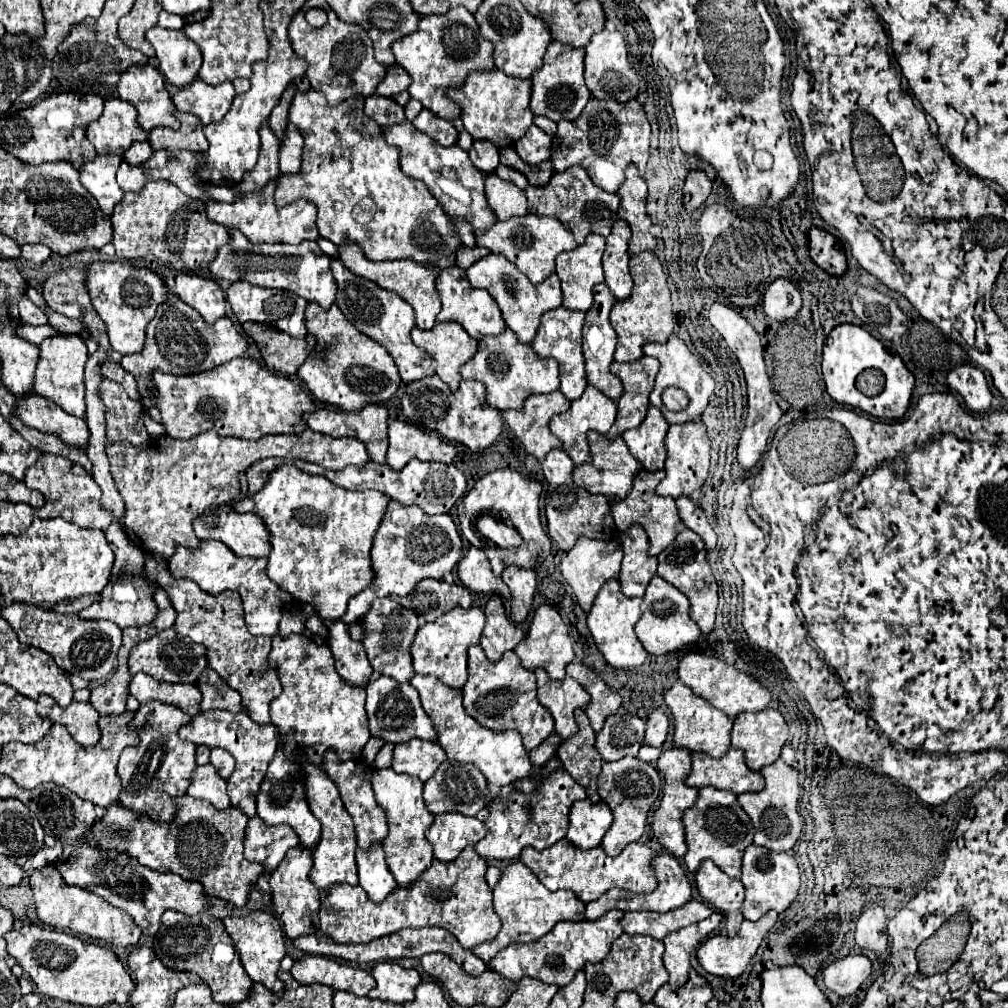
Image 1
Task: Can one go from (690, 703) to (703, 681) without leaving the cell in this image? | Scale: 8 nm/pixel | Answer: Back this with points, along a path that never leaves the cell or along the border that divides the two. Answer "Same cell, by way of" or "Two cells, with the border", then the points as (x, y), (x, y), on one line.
Two cells, with the border (678, 680), (681, 680), (689, 689), (692, 689), (695, 695), (706, 699), (715, 709), (725, 713), (727, 717), (734, 720)

